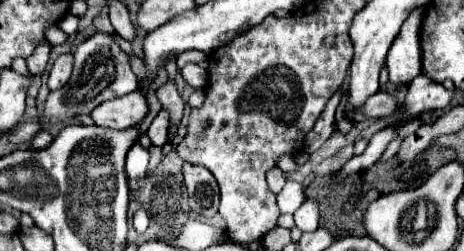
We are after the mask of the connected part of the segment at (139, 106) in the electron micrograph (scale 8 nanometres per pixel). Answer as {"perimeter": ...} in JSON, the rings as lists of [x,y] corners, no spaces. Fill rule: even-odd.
{"perimeter":[[[136,90],[126,96],[102,102],[100,106],[96,106],[96,110],[92,110],[90,118],[98,126],[122,130],[140,124],[146,118],[146,114],[148,114],[148,102],[144,100],[142,92]]]}

